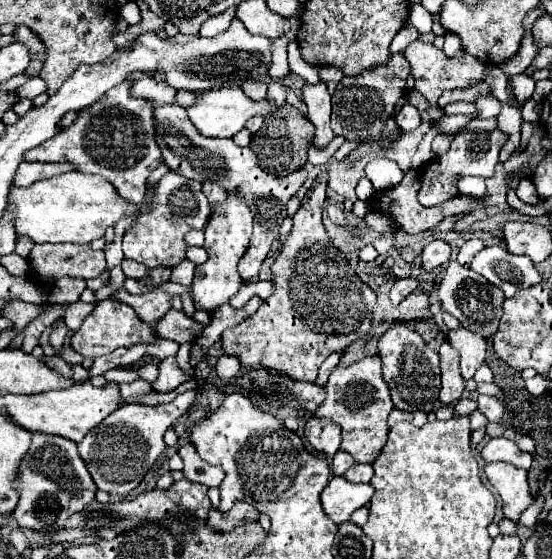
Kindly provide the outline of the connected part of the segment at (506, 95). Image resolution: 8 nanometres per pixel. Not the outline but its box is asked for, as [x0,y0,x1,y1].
[485,66,523,110]

